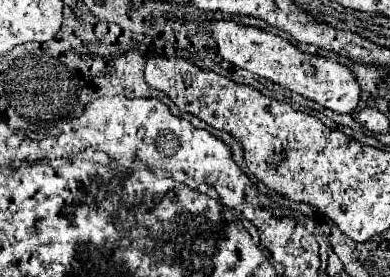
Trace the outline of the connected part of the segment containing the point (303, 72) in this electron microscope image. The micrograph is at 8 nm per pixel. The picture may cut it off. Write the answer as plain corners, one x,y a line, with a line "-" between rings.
204,19
204,21
200,21
200,29
206,31
210,37
214,37
214,41
218,43
220,55
226,61
230,61
242,69
248,69
274,83
280,83
282,87
292,89
298,95
312,99
338,113
350,113
358,107
360,85
358,85
354,73
350,71
350,67
346,67
338,61
326,59
322,55
304,53
298,47
294,47
290,41
282,39
280,35
268,33
258,27
242,25
242,23
236,23
230,19

